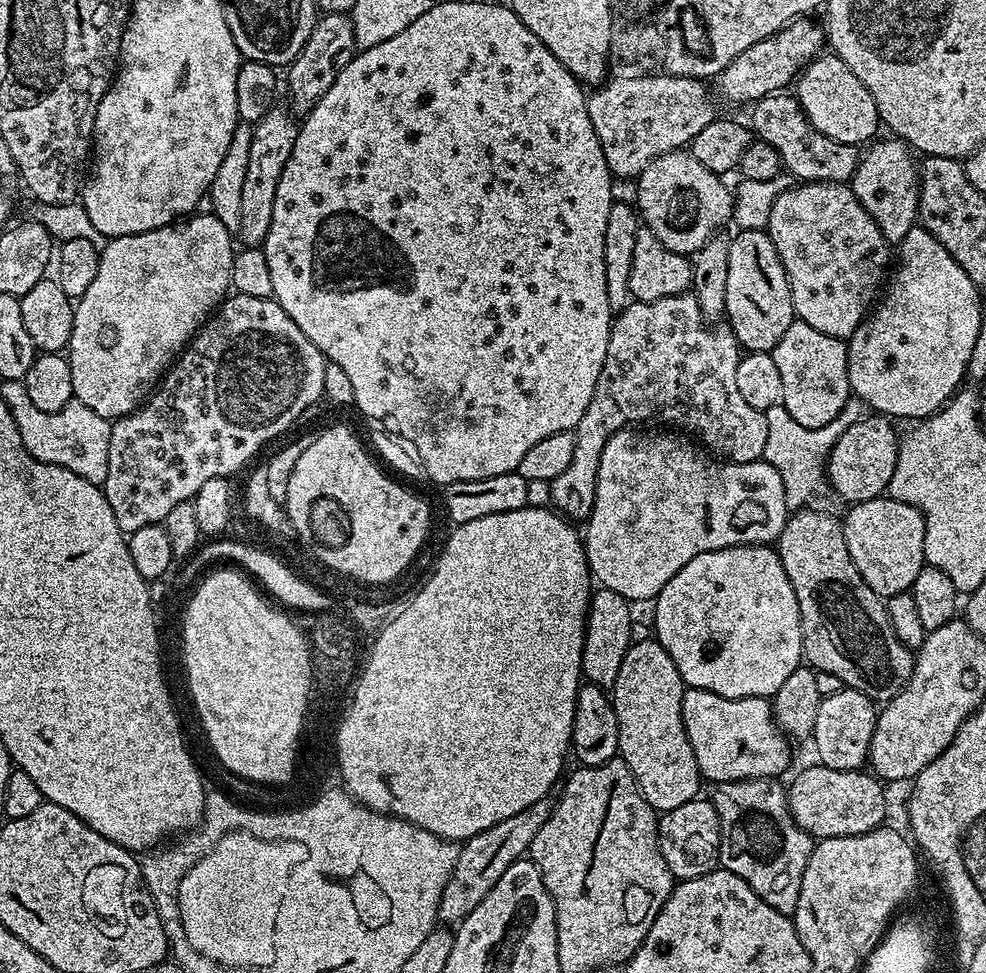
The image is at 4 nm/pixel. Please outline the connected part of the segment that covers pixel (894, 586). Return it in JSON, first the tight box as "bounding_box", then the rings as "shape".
{"bounding_box":[842,494,926,598],"shape":[[[888,494],[876,496],[866,502],[858,502],[847,510],[849,512],[842,516],[846,550],[850,550],[850,558],[858,570],[858,574],[862,574],[866,586],[870,586],[870,590],[874,590],[874,594],[878,594],[882,598],[909,591],[914,578],[918,578],[918,574],[926,567],[924,558],[926,522],[923,514],[906,502],[893,500]]]}

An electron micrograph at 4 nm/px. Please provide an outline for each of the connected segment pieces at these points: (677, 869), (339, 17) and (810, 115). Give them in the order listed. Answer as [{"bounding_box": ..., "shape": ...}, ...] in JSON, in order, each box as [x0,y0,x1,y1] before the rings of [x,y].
[{"bounding_box":[656,799,720,881],"shape":[[[711,799],[682,802],[682,806],[659,817],[656,829],[662,858],[666,858],[666,866],[670,866],[670,874],[677,881],[702,878],[702,874],[710,874],[720,867],[720,823]]]},{"bounding_box":[286,12,357,118],"shape":[[[330,12],[317,19],[316,25],[310,30],[310,38],[306,46],[298,54],[298,58],[286,68],[289,100],[287,103],[290,105],[293,117],[303,118],[310,110],[314,110],[322,94],[326,94],[326,90],[334,86],[334,78],[342,74],[342,70],[351,62],[357,51],[351,15]]]},{"bounding_box":[794,54,881,146],"shape":[[[821,54],[808,63],[794,81],[794,95],[814,130],[834,138],[834,142],[864,146],[877,135],[876,128],[881,127],[870,90],[834,54]]]}]

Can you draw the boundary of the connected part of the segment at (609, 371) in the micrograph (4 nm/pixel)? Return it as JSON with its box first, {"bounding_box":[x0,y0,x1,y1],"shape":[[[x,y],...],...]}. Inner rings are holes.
{"bounding_box":[546,291,768,522],"shape":[[[691,291],[674,294],[670,298],[658,298],[654,302],[632,300],[618,313],[615,319],[613,319],[610,342],[606,346],[606,362],[602,366],[602,374],[598,374],[598,386],[594,386],[594,398],[590,402],[590,406],[586,406],[586,414],[582,414],[578,426],[574,429],[576,434],[574,440],[574,458],[570,462],[570,466],[566,466],[566,470],[562,474],[558,474],[558,478],[554,478],[546,488],[546,491],[552,495],[552,501],[550,501],[551,507],[555,509],[559,515],[572,522],[577,522],[576,520],[580,520],[580,522],[587,521],[594,506],[596,483],[598,482],[598,466],[602,458],[602,450],[606,450],[606,442],[618,430],[629,426],[644,426],[640,424],[646,423],[647,420],[657,420],[657,422],[660,423],[657,425],[667,426],[672,430],[679,430],[681,433],[695,438],[709,453],[715,454],[717,457],[725,460],[754,462],[765,455],[764,451],[768,448],[768,420],[764,416],[767,415],[765,415],[761,409],[749,406],[747,402],[742,399],[742,394],[738,390],[738,362],[742,355],[740,343],[736,341],[736,335],[733,334],[731,328],[724,326],[721,327],[721,332],[711,332],[706,325],[708,324],[706,323],[704,314],[702,310],[699,309],[698,302],[695,300]]]}

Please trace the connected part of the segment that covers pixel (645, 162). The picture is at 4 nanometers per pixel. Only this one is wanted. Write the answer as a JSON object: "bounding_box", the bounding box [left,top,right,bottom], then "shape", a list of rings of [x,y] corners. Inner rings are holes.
{"bounding_box":[588,74,717,181],"shape":[[[659,74],[660,76],[616,76],[605,79],[604,83],[595,89],[596,93],[588,96],[588,113],[590,114],[590,122],[594,122],[594,134],[598,134],[598,142],[602,142],[602,154],[606,154],[606,166],[611,170],[613,177],[631,181],[640,175],[642,170],[646,170],[646,166],[650,166],[650,162],[654,162],[654,158],[658,158],[667,152],[678,152],[687,149],[691,145],[692,139],[704,129],[710,126],[710,122],[717,119],[716,104],[712,101],[712,96],[708,93],[708,84],[702,80],[691,80],[685,76],[670,76],[667,74]]]}

